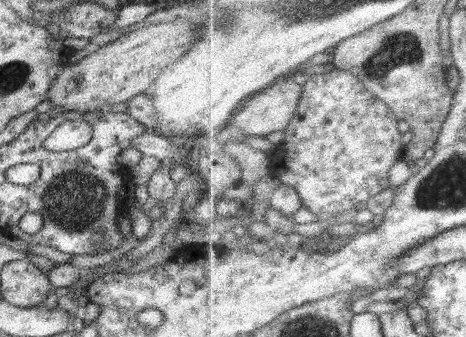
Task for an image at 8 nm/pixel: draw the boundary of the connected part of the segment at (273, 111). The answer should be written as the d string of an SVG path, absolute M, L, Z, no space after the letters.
M279 80L262 95L251 100L236 116L235 124L241 125L255 136L269 136L287 130L302 103L305 84Z

